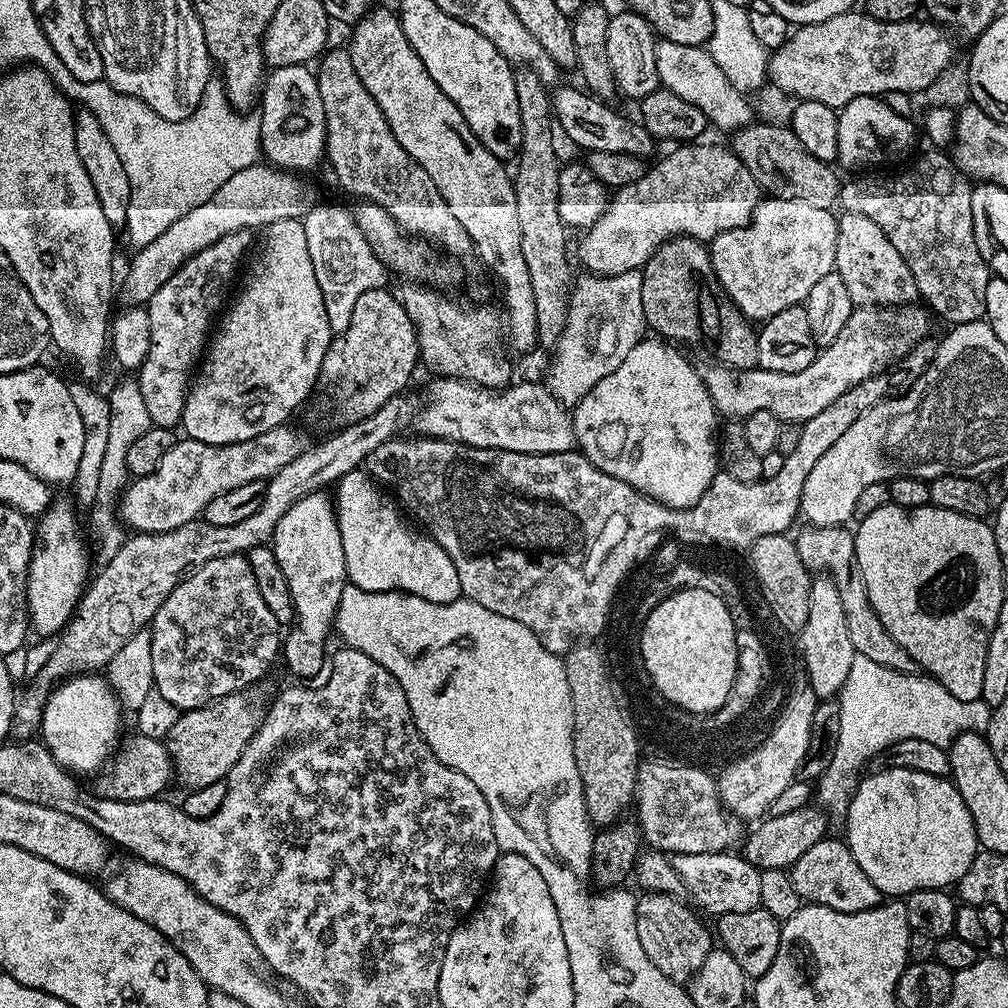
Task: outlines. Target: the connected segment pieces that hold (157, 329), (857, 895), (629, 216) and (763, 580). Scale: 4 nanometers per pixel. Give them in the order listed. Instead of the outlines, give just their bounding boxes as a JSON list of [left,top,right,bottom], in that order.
[[138,230,252,429],[790,838,882,912],[580,142,762,276],[750,530,814,626]]

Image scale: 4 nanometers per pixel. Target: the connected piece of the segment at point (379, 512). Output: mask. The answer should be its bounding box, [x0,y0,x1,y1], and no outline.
[334,470,462,604]

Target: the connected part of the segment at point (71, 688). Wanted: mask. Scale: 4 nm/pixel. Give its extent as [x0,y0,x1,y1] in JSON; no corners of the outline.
[38,674,121,774]

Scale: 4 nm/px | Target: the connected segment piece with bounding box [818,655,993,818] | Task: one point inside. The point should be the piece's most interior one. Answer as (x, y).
(878, 706)

